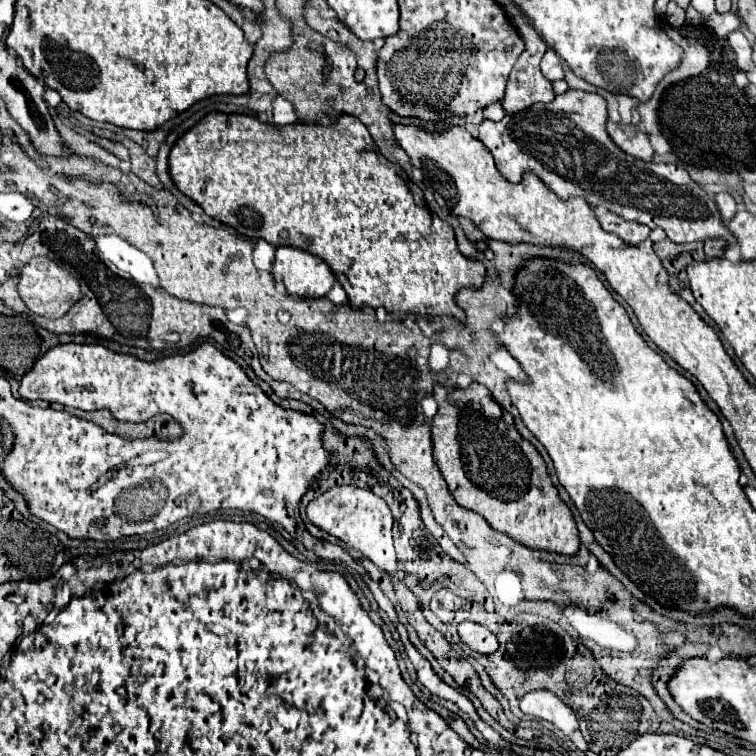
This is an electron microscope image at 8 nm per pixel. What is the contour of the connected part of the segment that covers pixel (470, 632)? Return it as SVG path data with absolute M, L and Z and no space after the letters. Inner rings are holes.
M463 621L459 623L457 627L457 633L459 637L477 653L485 653L485 655L491 655L497 651L499 643L497 643L497 637L483 625L477 625L477 623L471 623L471 621Z

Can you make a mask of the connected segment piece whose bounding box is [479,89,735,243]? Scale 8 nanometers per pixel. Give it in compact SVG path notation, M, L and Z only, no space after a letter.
M567 89L563 95L557 95L551 103L535 103L533 107L517 113L505 115L499 123L485 119L479 125L479 139L487 145L487 149L495 157L497 169L505 179L519 183L521 175L531 169L547 187L551 187L561 199L569 197L585 197L591 205L603 205L609 211L621 215L627 221L639 221L651 229L661 227L667 237L675 243L689 241L705 241L711 237L721 237L727 243L735 243L735 237L723 225L715 201L705 193L701 185L697 185L689 173L671 163L643 163L635 157L623 153L607 135L607 103L597 93L573 91Z

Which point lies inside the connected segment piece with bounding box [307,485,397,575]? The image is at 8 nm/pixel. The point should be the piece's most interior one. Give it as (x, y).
(358, 517)

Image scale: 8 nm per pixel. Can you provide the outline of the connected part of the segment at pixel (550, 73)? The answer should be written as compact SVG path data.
M547 49L547 53L541 59L541 71L549 81L559 81L563 79L563 65L561 65L561 57L553 51Z

